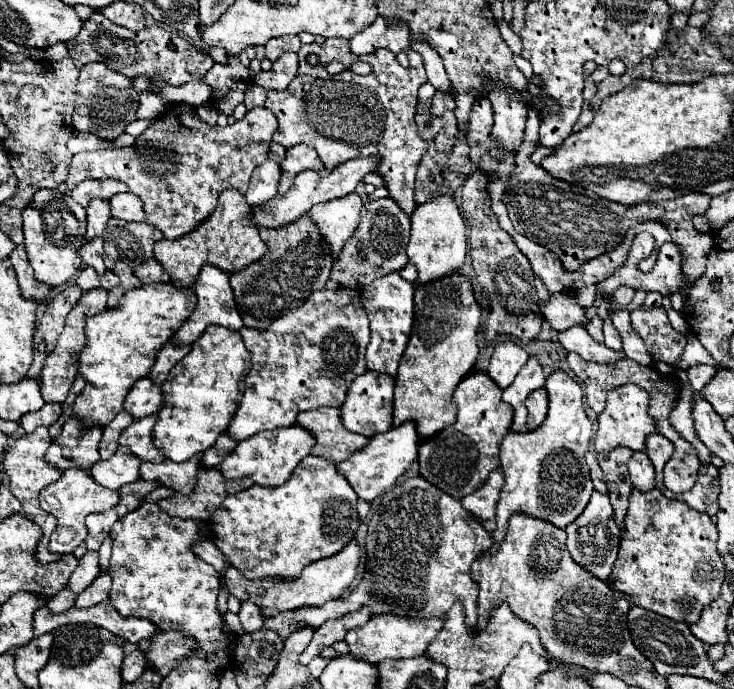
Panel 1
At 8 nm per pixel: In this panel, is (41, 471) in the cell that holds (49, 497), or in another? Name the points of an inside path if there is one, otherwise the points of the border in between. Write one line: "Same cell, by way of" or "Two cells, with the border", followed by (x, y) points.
Two cells, with the border (50, 537), (54, 529), (56, 529), (56, 518), (51, 513), (46, 513), (40, 507), (39, 494), (44, 487), (55, 483), (62, 476), (63, 472)

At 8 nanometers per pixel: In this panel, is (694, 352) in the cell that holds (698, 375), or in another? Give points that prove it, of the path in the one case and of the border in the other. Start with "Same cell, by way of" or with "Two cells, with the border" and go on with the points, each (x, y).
Two cells, with the border (688, 370), (690, 370), (692, 367), (695, 367), (697, 364), (711, 365), (717, 368)

